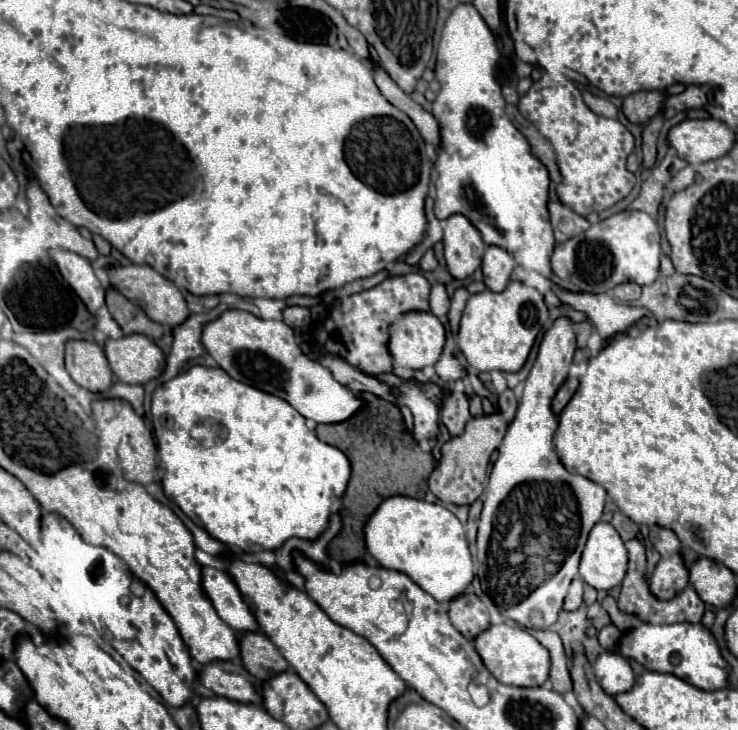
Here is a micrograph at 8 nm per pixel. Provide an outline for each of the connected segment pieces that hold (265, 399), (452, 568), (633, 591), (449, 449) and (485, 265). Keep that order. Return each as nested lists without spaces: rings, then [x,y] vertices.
[[[192,366],[160,386],[152,400],[152,416],[166,496],[214,540],[242,552],[278,550],[294,536],[316,540],[328,526],[332,502],[348,486],[348,458],[338,448],[318,440],[296,408],[286,400],[230,378],[222,368]]]
[[[408,496],[386,498],[364,528],[368,552],[390,570],[404,572],[436,602],[452,602],[470,590],[474,564],[462,522],[444,506]]]
[[[630,540],[630,542],[626,542],[626,548],[628,548],[628,554],[630,554],[630,566],[628,566],[628,574],[625,575],[622,582],[622,590],[620,590],[620,606],[618,608],[622,612],[636,614],[644,622],[652,622],[652,624],[700,622],[702,620],[704,602],[700,600],[700,596],[696,596],[696,590],[692,586],[682,590],[672,600],[660,600],[660,598],[652,596],[652,592],[648,588],[648,582],[646,582],[646,550],[644,550],[644,545],[640,544],[638,540]]]
[[[506,390],[504,394],[498,396],[498,404],[500,404],[500,412],[492,414],[492,416],[480,416],[480,418],[472,418],[466,424],[466,432],[458,438],[448,440],[442,446],[442,458],[438,468],[432,472],[428,486],[432,490],[432,494],[436,498],[440,498],[442,502],[450,502],[450,504],[464,504],[470,506],[476,498],[480,498],[480,494],[484,492],[484,484],[486,484],[486,470],[488,470],[488,462],[492,452],[500,446],[504,432],[508,428],[508,424],[514,420],[516,416],[516,408],[518,408],[518,400],[514,396],[512,390]]]
[[[488,246],[482,260],[482,272],[484,272],[484,284],[492,292],[502,292],[510,280],[510,274],[514,270],[516,262],[512,260],[510,252],[500,246]]]

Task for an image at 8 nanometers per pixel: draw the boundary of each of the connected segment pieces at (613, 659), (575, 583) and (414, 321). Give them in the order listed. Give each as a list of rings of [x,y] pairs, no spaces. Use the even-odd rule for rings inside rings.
[[[602,652],[594,662],[594,674],[598,678],[598,684],[610,696],[628,692],[628,688],[634,684],[634,672],[628,660],[616,652]]]
[[[572,580],[568,596],[564,600],[564,610],[578,610],[582,604],[582,580]]]
[[[406,312],[388,328],[388,352],[398,366],[422,370],[424,366],[434,366],[438,362],[444,338],[444,326],[432,312]]]

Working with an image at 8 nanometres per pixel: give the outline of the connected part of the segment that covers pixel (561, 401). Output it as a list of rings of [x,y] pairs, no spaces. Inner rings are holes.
[[[566,378],[566,382],[558,388],[556,396],[552,398],[552,412],[554,414],[558,414],[568,404],[568,400],[574,396],[576,388],[578,388],[578,380],[576,378]]]

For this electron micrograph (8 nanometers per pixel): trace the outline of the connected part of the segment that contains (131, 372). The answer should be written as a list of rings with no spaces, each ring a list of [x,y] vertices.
[[[144,334],[122,336],[120,340],[106,340],[106,358],[114,376],[126,384],[146,384],[160,376],[164,368],[164,352]]]

